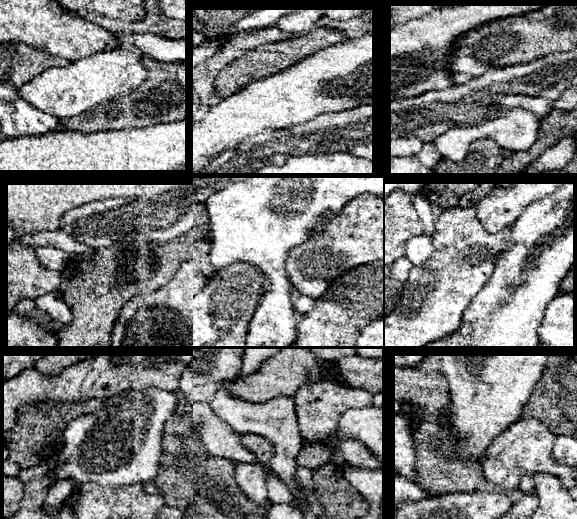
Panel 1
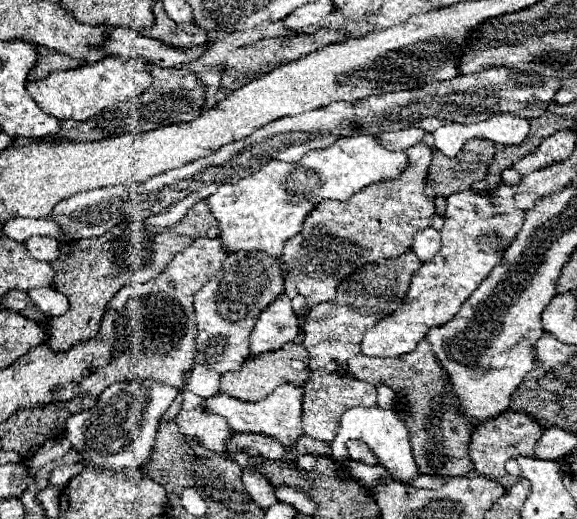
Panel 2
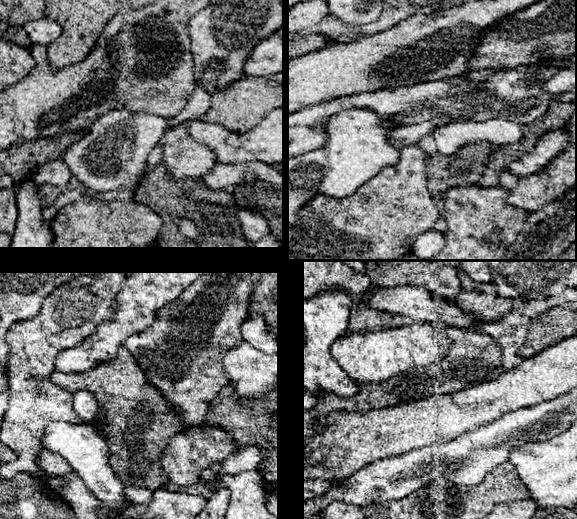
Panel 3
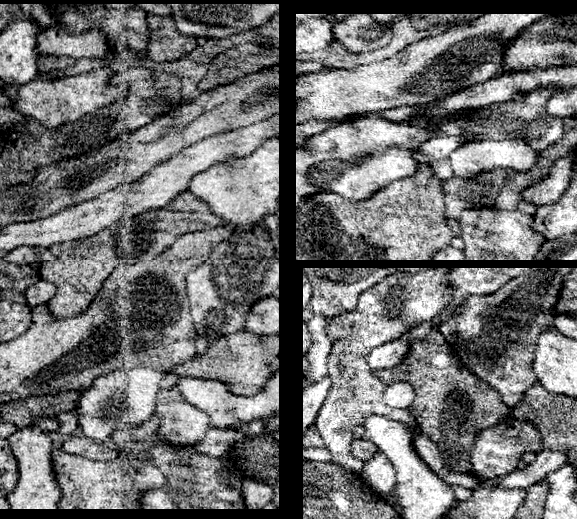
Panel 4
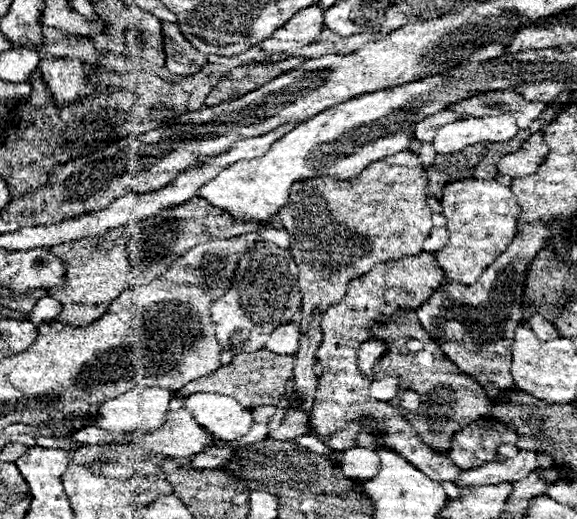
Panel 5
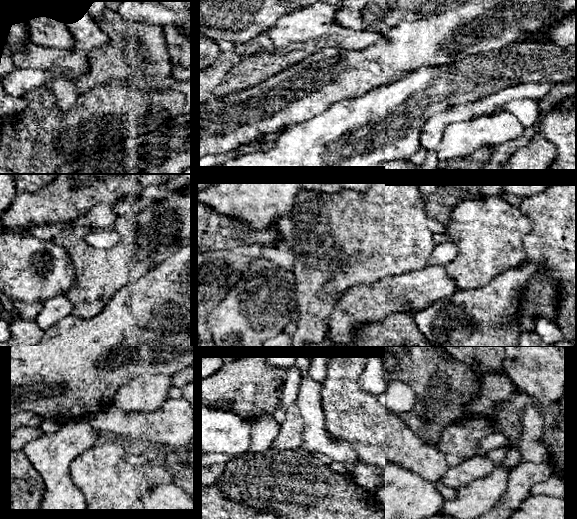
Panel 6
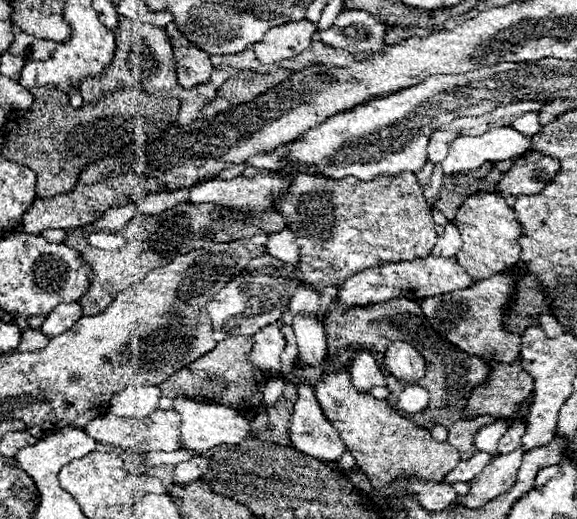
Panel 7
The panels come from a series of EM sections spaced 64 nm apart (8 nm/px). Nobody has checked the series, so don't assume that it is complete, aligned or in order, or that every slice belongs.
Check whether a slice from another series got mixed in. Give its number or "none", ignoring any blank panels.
none

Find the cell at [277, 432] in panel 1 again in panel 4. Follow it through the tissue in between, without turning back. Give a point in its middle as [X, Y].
[224, 409]

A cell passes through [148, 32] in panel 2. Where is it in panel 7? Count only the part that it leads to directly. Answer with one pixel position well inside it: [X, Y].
[193, 66]

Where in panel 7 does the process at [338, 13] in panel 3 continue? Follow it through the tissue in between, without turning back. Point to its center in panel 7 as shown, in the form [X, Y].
[356, 32]

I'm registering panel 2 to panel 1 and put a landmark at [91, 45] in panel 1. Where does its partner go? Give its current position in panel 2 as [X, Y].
[99, 49]

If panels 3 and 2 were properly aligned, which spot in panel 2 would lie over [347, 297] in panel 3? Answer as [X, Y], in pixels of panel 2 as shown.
[44, 35]

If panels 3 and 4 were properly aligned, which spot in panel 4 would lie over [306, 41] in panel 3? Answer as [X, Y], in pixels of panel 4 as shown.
[314, 58]

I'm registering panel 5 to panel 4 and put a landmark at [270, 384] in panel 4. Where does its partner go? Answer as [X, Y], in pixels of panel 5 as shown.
[284, 397]

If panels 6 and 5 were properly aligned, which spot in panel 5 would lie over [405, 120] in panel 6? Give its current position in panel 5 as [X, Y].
[406, 118]

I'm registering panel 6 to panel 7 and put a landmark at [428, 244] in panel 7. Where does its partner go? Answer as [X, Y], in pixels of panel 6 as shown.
[420, 253]

